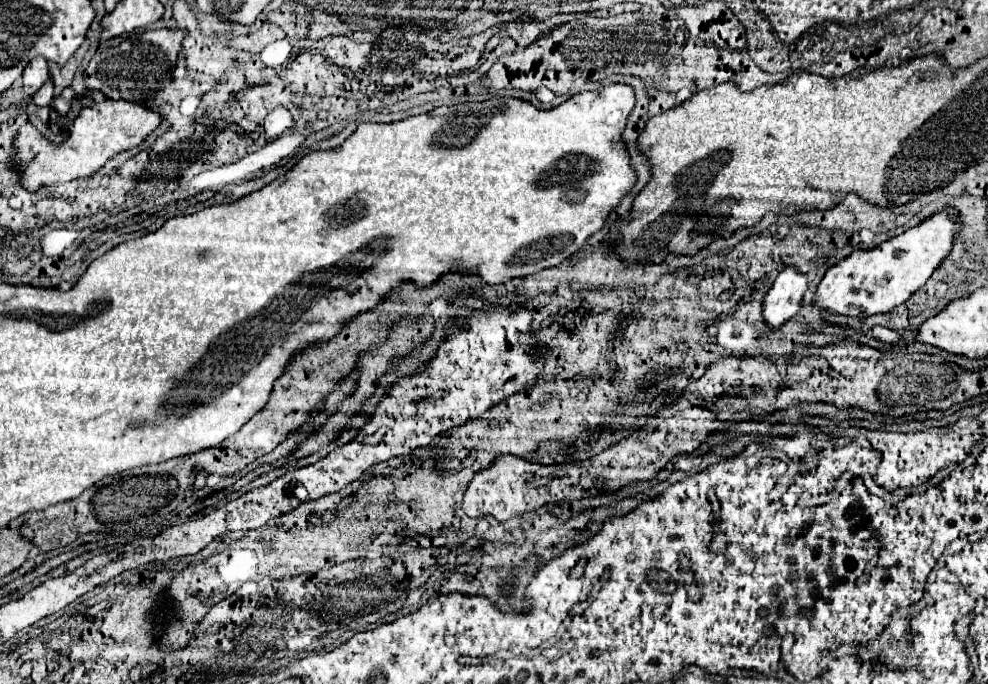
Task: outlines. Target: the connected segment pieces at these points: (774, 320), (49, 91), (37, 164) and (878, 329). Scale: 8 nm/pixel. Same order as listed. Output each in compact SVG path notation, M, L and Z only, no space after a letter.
M786 266L774 280L772 288L768 290L764 298L764 320L768 322L770 328L778 328L784 322L788 322L792 316L796 316L802 308L802 298L804 292L808 290L808 274L802 274L796 266Z
M44 82L44 86L38 90L38 94L32 96L32 100L38 106L50 106L52 104L52 96L54 96L54 84L52 82Z
M104 100L94 106L82 108L76 122L72 124L72 132L60 144L52 144L44 134L36 130L32 124L24 124L14 138L14 154L10 160L10 168L18 174L18 184L36 192L42 186L76 180L80 176L90 176L104 166L108 158L114 154L142 144L142 140L160 124L160 116L140 104L128 100Z
M876 325L875 327L873 327L872 335L877 340L888 342L890 347L899 346L899 341L901 339L901 337L899 336L897 332L880 325Z

